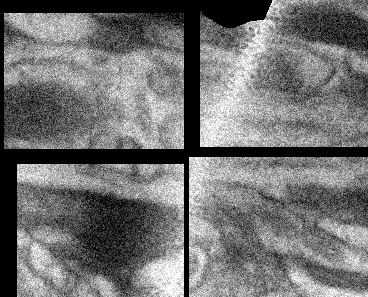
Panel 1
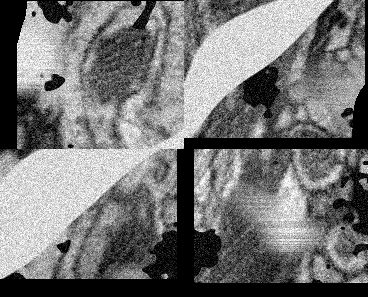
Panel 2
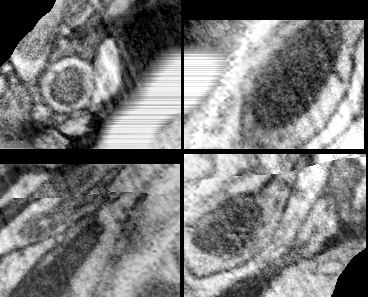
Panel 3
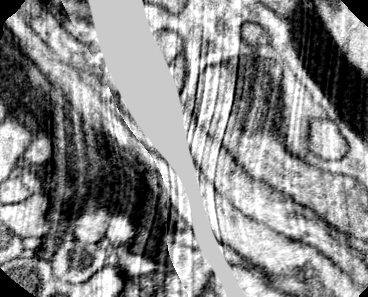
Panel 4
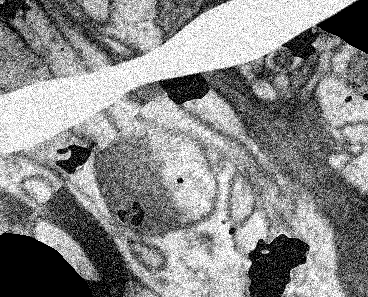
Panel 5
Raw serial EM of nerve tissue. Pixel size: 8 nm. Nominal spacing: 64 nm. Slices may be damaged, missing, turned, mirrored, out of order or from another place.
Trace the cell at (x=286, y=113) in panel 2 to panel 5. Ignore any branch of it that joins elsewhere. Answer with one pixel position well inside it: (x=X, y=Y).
(x=262, y=88)

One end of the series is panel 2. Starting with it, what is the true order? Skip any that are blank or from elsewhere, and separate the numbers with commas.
2, 3, 1, 4, 5

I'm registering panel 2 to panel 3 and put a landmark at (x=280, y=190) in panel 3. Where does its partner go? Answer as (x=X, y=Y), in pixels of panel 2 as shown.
(x=92, y=114)

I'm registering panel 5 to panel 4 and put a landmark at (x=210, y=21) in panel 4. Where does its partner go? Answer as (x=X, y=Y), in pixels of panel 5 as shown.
(x=209, y=265)

